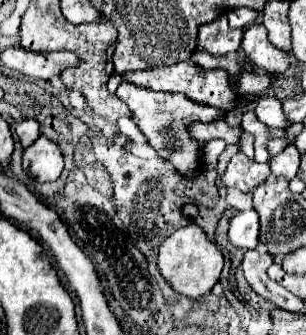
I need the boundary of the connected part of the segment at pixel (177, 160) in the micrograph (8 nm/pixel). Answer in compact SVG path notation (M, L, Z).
M121 82L115 94L129 106L129 110L135 116L133 118L135 124L141 128L141 132L145 134L145 138L149 140L149 144L155 148L155 152L161 158L165 158L181 174L187 174L189 170L193 170L193 174L197 174L201 146L199 146L199 142L189 138L187 126L195 120L211 122L215 118L225 118L227 110L217 110L213 106L197 104L197 102L185 98L185 94L179 94L179 92L177 94L155 92L155 90L147 90L143 86L135 86L131 82Z

